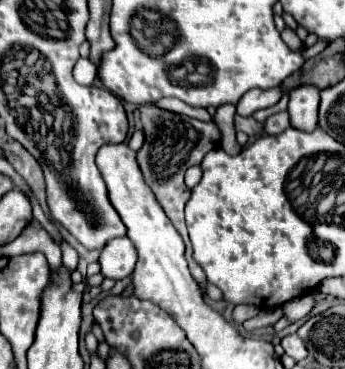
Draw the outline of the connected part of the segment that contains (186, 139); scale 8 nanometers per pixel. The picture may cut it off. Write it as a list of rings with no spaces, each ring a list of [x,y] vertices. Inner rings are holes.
[[[147,104],[147,106],[141,106],[141,122],[143,122],[143,132],[145,132],[145,144],[143,148],[137,152],[137,162],[139,162],[139,168],[143,172],[143,178],[147,182],[147,186],[153,190],[157,202],[163,206],[163,210],[167,212],[169,220],[173,222],[173,226],[179,230],[179,234],[183,236],[185,240],[185,246],[187,246],[187,252],[185,252],[185,258],[189,262],[189,270],[191,274],[197,278],[199,286],[203,288],[203,282],[205,282],[205,274],[201,270],[201,266],[195,262],[193,258],[193,250],[191,250],[191,242],[187,238],[187,228],[185,228],[185,216],[183,216],[183,208],[189,200],[189,188],[185,186],[183,182],[183,174],[189,166],[195,166],[195,164],[201,164],[203,156],[213,150],[213,148],[219,148],[219,142],[221,142],[221,132],[219,128],[213,124],[213,122],[201,122],[201,120],[195,120],[195,118],[189,118],[189,116],[181,116],[181,114],[173,114],[173,112],[167,112],[167,110],[161,110],[153,104]]]

